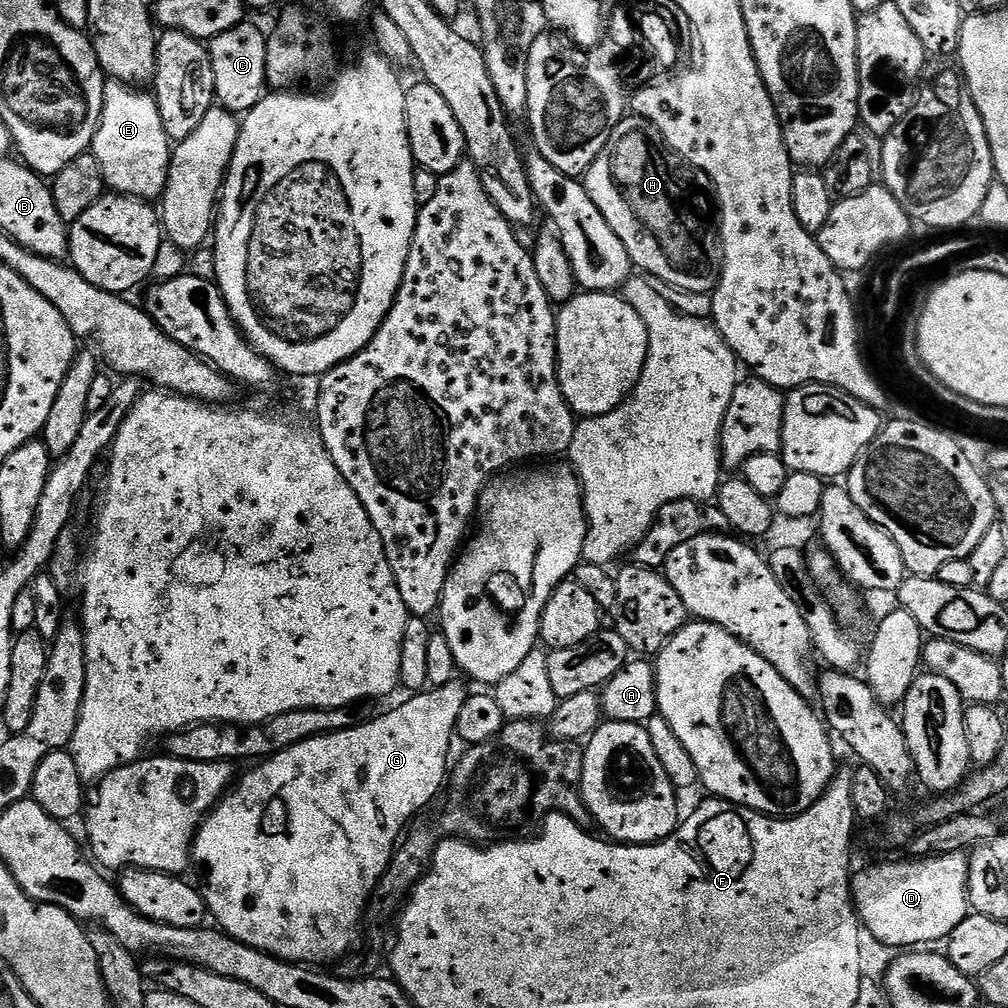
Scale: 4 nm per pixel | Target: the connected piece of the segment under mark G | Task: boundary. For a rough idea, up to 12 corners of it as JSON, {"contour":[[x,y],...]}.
{"contour":[[469,685],[259,761],[196,831],[219,931],[339,961]]}

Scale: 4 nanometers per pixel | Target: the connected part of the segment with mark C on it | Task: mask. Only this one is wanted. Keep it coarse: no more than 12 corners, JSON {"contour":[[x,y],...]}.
{"contour":[[245,22],[206,44],[219,107],[266,95],[268,36]]}

